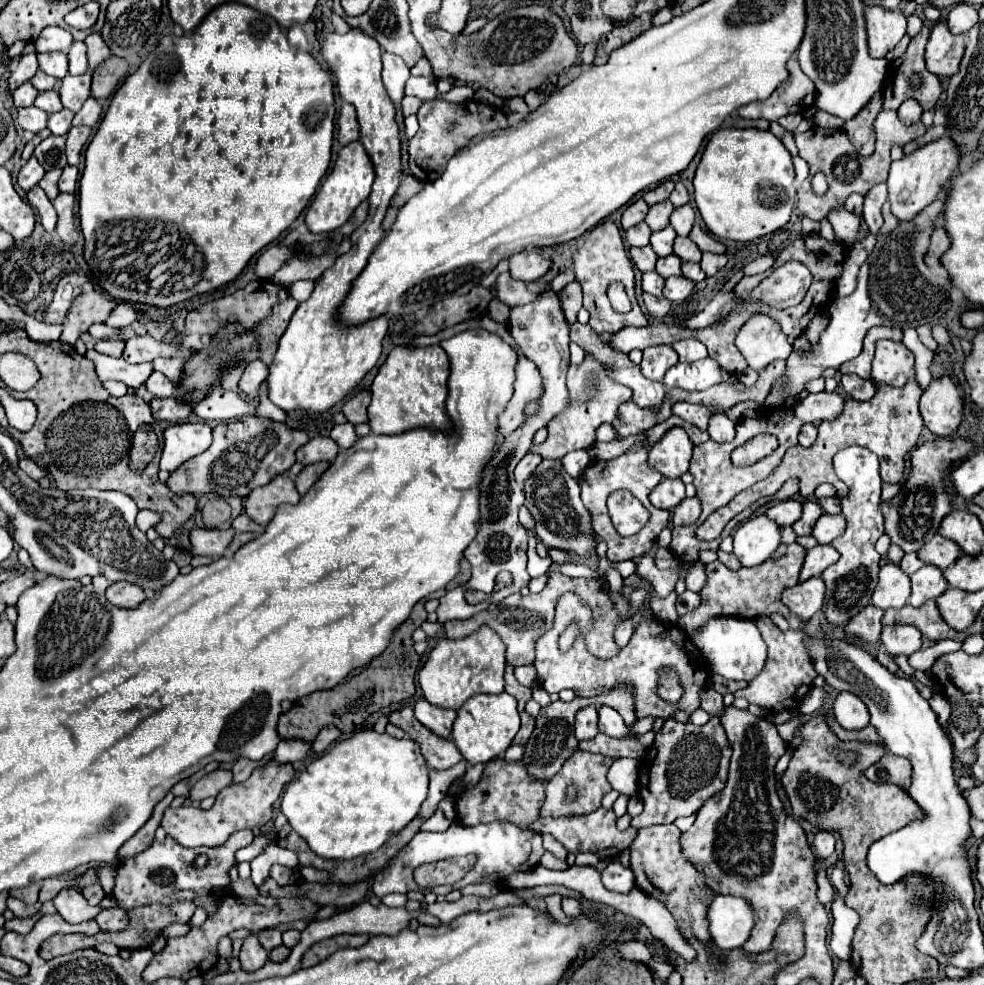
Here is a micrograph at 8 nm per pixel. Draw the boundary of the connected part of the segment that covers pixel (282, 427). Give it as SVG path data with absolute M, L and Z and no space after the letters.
M246 417L238 421L218 423L212 431L214 441L206 453L192 457L168 479L168 487L174 493L218 493L222 497L246 497L254 487L270 483L274 475L286 473L296 457L296 449L308 441L304 429L290 429L286 423L276 423L262 417Z

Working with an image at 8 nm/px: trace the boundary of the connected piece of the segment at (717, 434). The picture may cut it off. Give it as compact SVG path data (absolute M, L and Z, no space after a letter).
M716 411L710 417L710 425L708 425L708 433L710 439L724 443L724 441L732 441L734 439L734 421L724 413L724 411Z

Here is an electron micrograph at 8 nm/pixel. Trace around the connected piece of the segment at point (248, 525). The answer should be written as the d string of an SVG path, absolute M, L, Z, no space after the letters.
M240 513L240 515L232 521L232 529L234 529L234 531L252 531L252 533L256 533L256 535L264 533L264 527L258 525L258 523L254 523L246 513Z

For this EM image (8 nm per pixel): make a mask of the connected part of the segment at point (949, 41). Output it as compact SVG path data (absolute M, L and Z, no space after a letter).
M938 21L930 33L926 45L926 67L930 73L942 77L952 77L958 73L962 53L966 47L966 35L952 35L946 21Z

